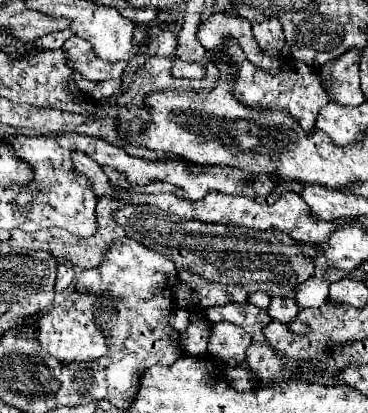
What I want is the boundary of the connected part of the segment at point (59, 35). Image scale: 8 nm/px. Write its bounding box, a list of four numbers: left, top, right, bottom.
[33,29,73,49]

